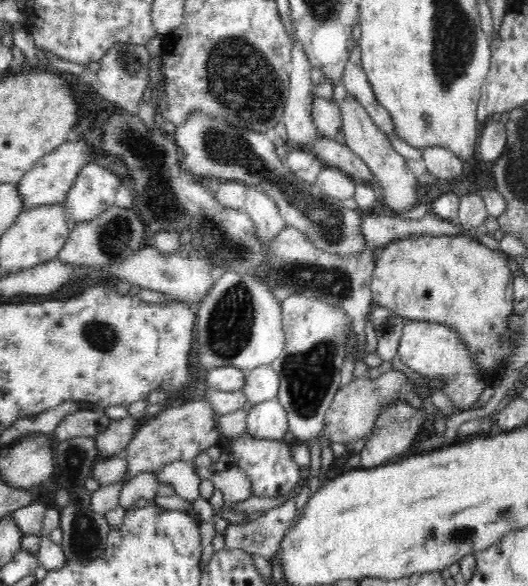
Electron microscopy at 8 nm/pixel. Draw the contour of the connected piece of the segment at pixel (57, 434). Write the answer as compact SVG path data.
M80 409L67 414L58 424L54 432L55 441L62 442L76 437L94 437L110 424L107 412L99 414L91 409Z

